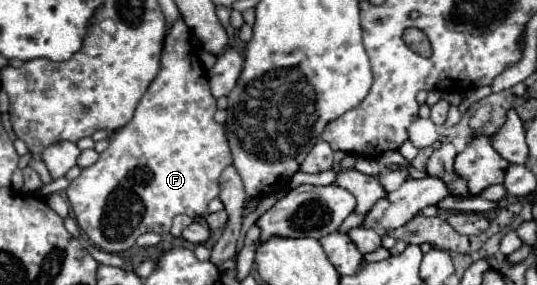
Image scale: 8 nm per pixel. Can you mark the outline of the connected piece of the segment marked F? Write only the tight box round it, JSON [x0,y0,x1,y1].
[66,19,232,253]

